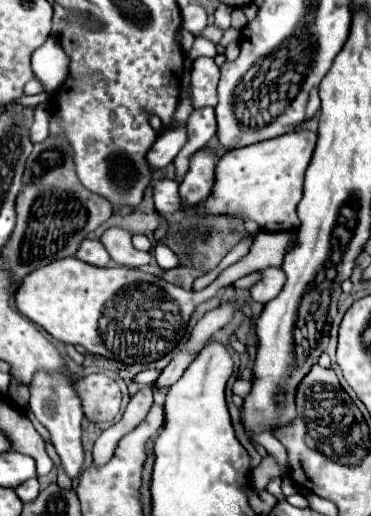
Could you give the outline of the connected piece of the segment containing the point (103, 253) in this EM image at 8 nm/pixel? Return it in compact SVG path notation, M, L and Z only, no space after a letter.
M85 238L81 242L79 250L75 252L75 258L83 260L87 264L93 264L93 266L107 266L111 260L105 246L99 240L91 240L91 238Z

